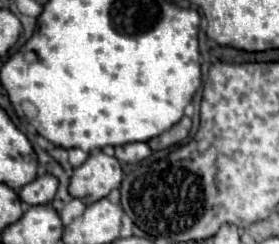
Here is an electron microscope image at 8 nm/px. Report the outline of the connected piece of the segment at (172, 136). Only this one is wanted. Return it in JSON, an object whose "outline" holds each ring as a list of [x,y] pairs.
{"outline":[[[183,116],[183,118],[173,126],[173,128],[169,128],[167,132],[163,132],[163,134],[159,136],[161,146],[163,146],[163,148],[167,148],[167,146],[173,146],[173,144],[179,144],[181,140],[185,140],[185,138],[187,138],[189,128],[191,128],[191,118]]]}

